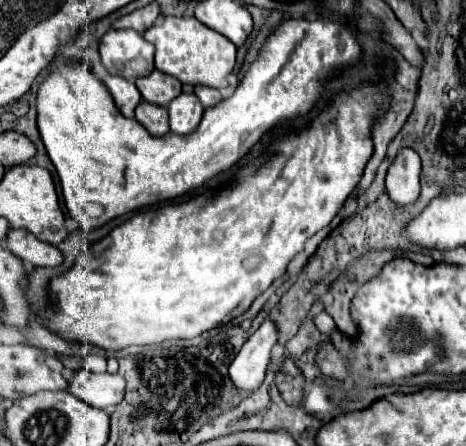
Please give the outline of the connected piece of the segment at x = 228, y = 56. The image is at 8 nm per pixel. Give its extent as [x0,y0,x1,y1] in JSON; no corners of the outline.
[144,17,236,89]

